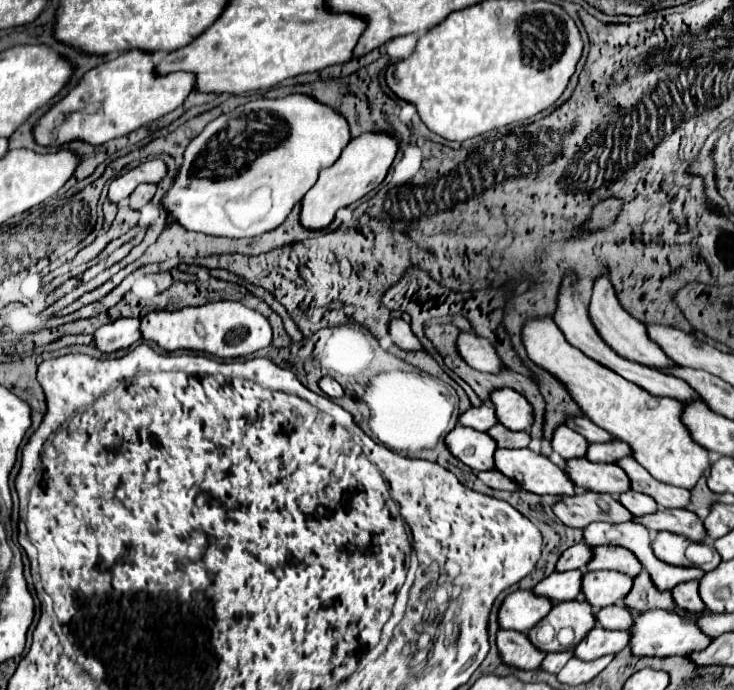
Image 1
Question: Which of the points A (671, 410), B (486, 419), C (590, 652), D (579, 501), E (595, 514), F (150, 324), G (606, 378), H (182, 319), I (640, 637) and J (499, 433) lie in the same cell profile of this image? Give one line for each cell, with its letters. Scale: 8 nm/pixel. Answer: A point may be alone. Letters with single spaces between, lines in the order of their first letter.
A G
B
C
D E
F H
I
J

